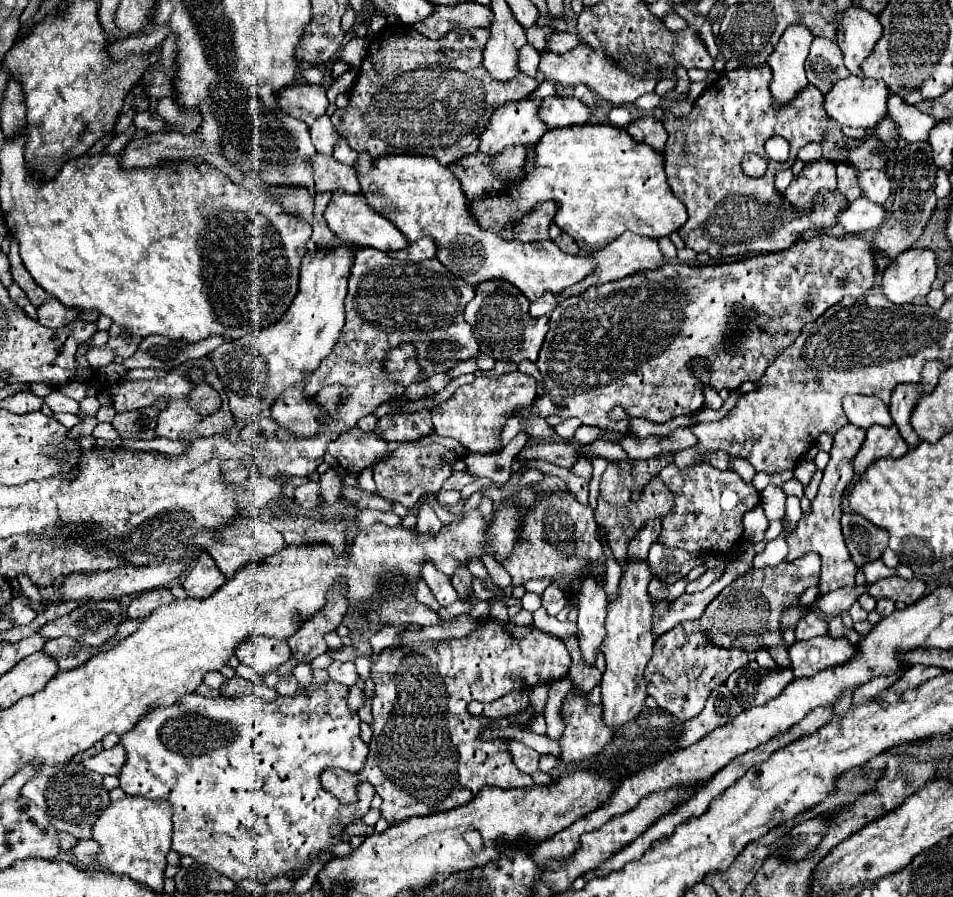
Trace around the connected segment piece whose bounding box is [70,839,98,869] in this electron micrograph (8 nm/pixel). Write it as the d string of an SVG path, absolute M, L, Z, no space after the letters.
M90 839L90 841L76 841L76 845L70 849L70 853L76 857L76 861L86 863L88 869L92 869L92 857L96 857L96 849L98 845Z

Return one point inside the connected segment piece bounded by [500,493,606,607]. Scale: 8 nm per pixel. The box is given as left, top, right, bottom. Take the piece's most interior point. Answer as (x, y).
(561, 541)

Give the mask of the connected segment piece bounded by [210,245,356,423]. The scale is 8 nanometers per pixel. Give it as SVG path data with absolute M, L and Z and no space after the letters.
M342 245L332 253L306 253L300 267L300 291L288 313L284 313L276 325L242 337L240 341L226 341L212 351L210 359L224 385L236 421L250 423L252 417L270 411L286 389L300 387L306 375L328 357L344 325L344 297L354 251L356 247L350 249Z

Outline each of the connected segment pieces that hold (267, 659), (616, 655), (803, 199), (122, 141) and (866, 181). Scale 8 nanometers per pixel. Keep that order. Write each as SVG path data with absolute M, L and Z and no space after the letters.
M248 637L240 649L236 649L240 663L250 665L260 677L266 671L278 669L290 659L290 649L284 641L272 641L268 637Z
M628 561L620 579L620 593L614 603L608 605L608 617L606 617L606 639L604 649L600 649L606 655L606 671L602 677L602 709L604 709L604 723L612 729L624 727L624 723L634 721L644 711L644 701L648 697L646 693L646 679L644 679L644 667L652 657L652 601L648 595L648 583L650 583L650 571L644 563L632 563Z
M828 159L806 163L800 177L792 179L790 187L784 191L784 197L798 213L806 215L812 211L814 197L822 189L836 191L836 167L834 161Z
M131 125L126 133L122 133L122 135L114 137L114 139L112 139L112 143L110 143L110 145L104 149L104 153L110 153L110 155L118 155L118 153L124 149L124 145L133 139L135 130L135 126Z
M876 169L856 171L856 177L858 177L858 185L862 189L862 197L866 197L874 203L884 203L888 199L892 183L884 171L876 171Z

